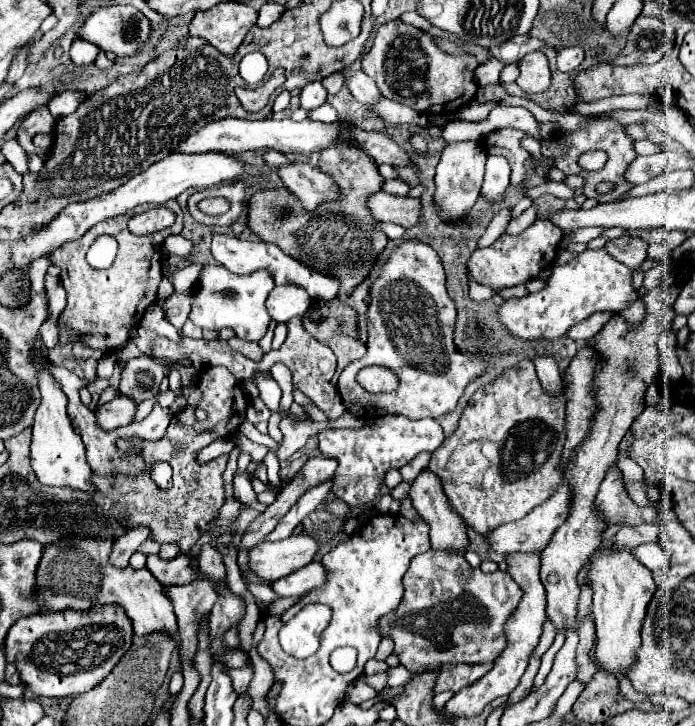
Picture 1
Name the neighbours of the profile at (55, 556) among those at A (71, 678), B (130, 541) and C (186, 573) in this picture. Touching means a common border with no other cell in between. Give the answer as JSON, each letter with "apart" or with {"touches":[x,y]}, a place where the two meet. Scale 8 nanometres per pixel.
{"A":{"touches":[92,606]},"B":{"touches":[110,561]},"C":{"touches":[155,577]}}

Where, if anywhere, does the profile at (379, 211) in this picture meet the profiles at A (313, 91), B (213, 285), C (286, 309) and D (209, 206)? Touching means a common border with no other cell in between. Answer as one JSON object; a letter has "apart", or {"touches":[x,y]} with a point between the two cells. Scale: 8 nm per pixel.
{"A":"apart","B":"apart","C":"apart","D":"apart"}

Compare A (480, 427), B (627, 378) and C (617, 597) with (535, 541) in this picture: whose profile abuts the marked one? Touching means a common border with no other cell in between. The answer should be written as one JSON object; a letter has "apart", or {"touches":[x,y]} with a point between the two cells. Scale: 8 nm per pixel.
{"A":{"touches":[525,515]},"B":{"touches":[568,514]},"C":"apart"}

